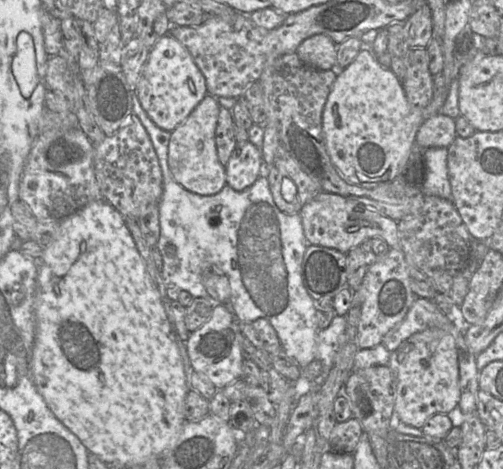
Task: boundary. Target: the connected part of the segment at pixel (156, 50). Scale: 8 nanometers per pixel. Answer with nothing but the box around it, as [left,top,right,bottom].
[135,34,208,132]

